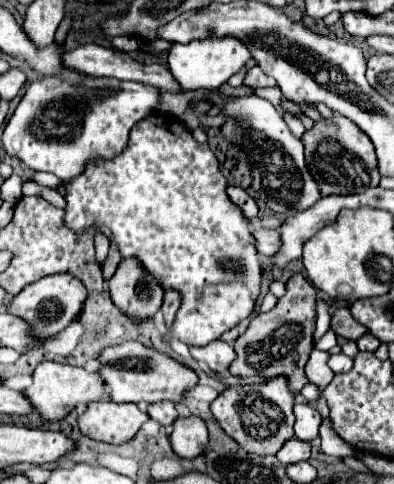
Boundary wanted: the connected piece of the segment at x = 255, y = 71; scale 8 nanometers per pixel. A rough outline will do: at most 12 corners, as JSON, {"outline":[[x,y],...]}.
{"outline":[[259,66],[247,70],[245,86],[267,88],[277,86],[273,78],[263,74]]}

